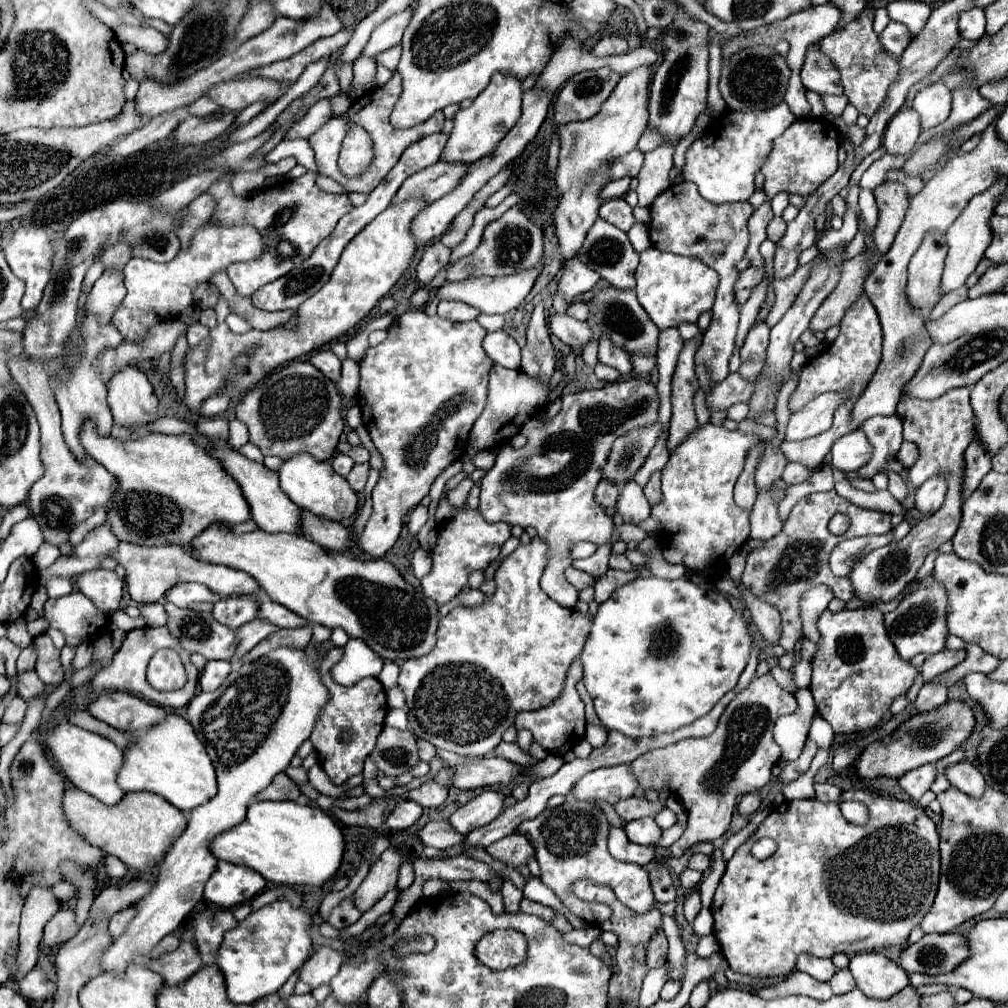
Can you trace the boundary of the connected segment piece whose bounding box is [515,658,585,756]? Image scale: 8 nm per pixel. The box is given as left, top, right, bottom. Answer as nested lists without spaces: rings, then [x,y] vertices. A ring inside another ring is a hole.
[[[575,658],[573,664],[569,666],[563,692],[553,704],[545,706],[543,710],[519,712],[517,718],[515,718],[515,720],[525,720],[525,728],[533,732],[535,742],[539,742],[547,752],[553,752],[553,754],[559,754],[559,756],[569,752],[585,736],[585,704],[581,702],[581,698],[579,698],[579,694],[575,690],[577,680],[581,680],[581,660],[579,658]]]

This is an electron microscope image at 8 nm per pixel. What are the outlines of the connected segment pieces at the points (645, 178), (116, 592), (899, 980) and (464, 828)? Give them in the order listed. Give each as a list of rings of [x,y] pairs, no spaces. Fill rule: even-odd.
[[[661,144],[655,150],[645,154],[645,164],[637,176],[639,186],[637,186],[637,196],[639,204],[637,206],[651,206],[653,200],[665,192],[671,184],[669,180],[669,170],[673,166],[673,152],[675,148],[671,144]]]
[[[89,570],[75,578],[75,586],[79,592],[89,596],[99,610],[105,614],[113,614],[121,604],[123,580],[117,578],[111,570]]]
[[[877,952],[855,954],[849,970],[857,988],[861,988],[869,998],[885,1000],[909,986],[909,974],[899,964]]]
[[[485,790],[483,794],[479,794],[477,798],[467,802],[465,806],[461,806],[449,818],[449,824],[461,834],[469,834],[471,830],[475,830],[479,826],[485,826],[487,822],[495,820],[505,810],[503,802],[505,802],[505,794],[503,792]]]

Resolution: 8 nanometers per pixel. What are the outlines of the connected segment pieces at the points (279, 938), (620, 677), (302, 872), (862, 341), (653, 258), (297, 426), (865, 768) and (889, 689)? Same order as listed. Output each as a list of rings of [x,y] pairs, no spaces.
[[[283,900],[249,914],[237,928],[225,932],[219,950],[211,956],[211,964],[223,972],[229,1000],[233,1004],[251,1004],[257,998],[275,994],[309,956],[313,946],[309,926],[311,916],[303,908],[293,908]]]
[[[657,576],[635,578],[633,582],[615,590],[611,594],[611,598],[599,606],[599,612],[595,614],[595,620],[593,620],[589,640],[587,640],[585,650],[583,650],[583,682],[585,682],[589,696],[595,702],[595,712],[597,712],[603,726],[607,726],[609,730],[619,730],[621,734],[625,734],[629,738],[655,736],[661,732],[673,732],[673,730],[677,730],[685,724],[691,724],[693,720],[705,716],[729,690],[733,690],[733,686],[737,684],[737,678],[741,676],[741,672],[747,664],[749,646],[751,646],[751,634],[749,634],[747,622],[743,616],[739,616],[731,608],[729,600],[723,594],[705,590],[705,588],[693,584],[691,580],[665,580],[665,578],[657,578]]]
[[[253,802],[249,806],[247,818],[239,826],[227,830],[227,834],[217,836],[211,848],[219,860],[249,866],[271,884],[319,888],[337,874],[343,852],[345,852],[345,838],[335,818],[323,812],[319,806],[303,806],[297,802]]]
[[[861,294],[845,312],[837,340],[831,342],[819,356],[811,358],[803,366],[797,390],[791,394],[791,400],[789,400],[791,412],[805,406],[811,398],[817,398],[817,394],[823,394],[829,390],[845,390],[849,382],[857,382],[857,386],[861,386],[861,382],[865,382],[865,378],[873,374],[873,366],[877,366],[877,358],[881,358],[881,340],[883,336],[881,336],[877,310],[867,298],[867,294]]]
[[[651,246],[639,254],[635,278],[637,278],[637,298],[639,302],[643,300],[641,306],[659,326],[659,330],[677,326],[681,322],[697,322],[699,314],[711,310],[713,306],[717,290],[717,274],[709,266],[697,262],[697,258],[661,252]]]
[[[289,362],[281,368],[275,368],[271,374],[267,374],[257,386],[247,390],[241,400],[235,406],[235,416],[249,428],[251,442],[259,446],[263,456],[281,456],[285,460],[293,458],[295,454],[311,454],[317,460],[329,460],[337,448],[339,436],[345,428],[345,420],[341,416],[341,394],[335,388],[335,384],[325,378],[311,362]]]
[[[947,702],[945,706],[933,710],[931,714],[913,716],[911,720],[903,722],[895,734],[869,744],[859,756],[855,770],[863,778],[877,778],[877,776],[899,778],[901,774],[917,766],[923,766],[927,762],[937,762],[939,758],[951,754],[955,748],[963,744],[965,738],[969,738],[973,726],[975,726],[973,710],[965,702]]]
[[[877,608],[841,610],[837,614],[825,610],[819,616],[819,632],[821,632],[821,640],[817,642],[817,650],[811,658],[813,678],[809,684],[819,716],[831,724],[835,734],[853,734],[853,732],[873,728],[881,720],[881,716],[889,710],[893,698],[897,698],[899,694],[911,688],[917,676],[917,668],[897,658],[897,652],[893,650],[893,644],[885,634],[883,614]]]

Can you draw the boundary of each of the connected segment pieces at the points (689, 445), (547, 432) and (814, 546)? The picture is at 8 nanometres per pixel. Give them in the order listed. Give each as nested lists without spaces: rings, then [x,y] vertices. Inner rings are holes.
[[[705,424],[691,432],[673,452],[663,468],[663,498],[651,508],[651,516],[661,524],[663,530],[671,534],[671,544],[685,554],[683,566],[691,572],[719,572],[729,562],[735,552],[739,552],[749,538],[749,512],[741,510],[733,500],[733,486],[743,470],[745,454],[759,438],[755,434],[741,434],[737,430],[727,430],[723,426]]]
[[[631,376],[599,390],[565,394],[561,402],[559,414],[549,424],[541,424],[539,418],[529,418],[521,426],[521,434],[527,436],[527,446],[517,450],[505,444],[499,450],[495,466],[479,486],[479,512],[487,522],[509,522],[521,528],[533,526],[539,538],[549,546],[549,562],[541,578],[541,588],[561,606],[575,608],[577,590],[565,582],[563,576],[563,570],[571,566],[573,544],[589,541],[601,546],[607,544],[615,532],[625,542],[641,542],[647,536],[645,530],[633,524],[615,526],[613,518],[595,502],[595,488],[613,442],[633,428],[655,424],[659,396],[653,382]]]
[[[835,490],[831,492],[817,492],[811,494],[795,504],[791,510],[787,522],[783,524],[783,530],[765,542],[761,550],[755,550],[747,556],[747,566],[743,572],[743,586],[753,592],[763,602],[773,604],[779,614],[781,614],[781,626],[783,626],[783,636],[779,646],[783,650],[793,650],[795,642],[799,640],[801,632],[801,618],[799,618],[799,600],[805,590],[817,584],[827,584],[833,588],[835,598],[849,602],[855,598],[855,590],[851,586],[849,578],[839,578],[833,576],[829,568],[829,554],[831,550],[843,540],[843,538],[855,538],[855,536],[871,536],[871,534],[885,534],[892,529],[891,514],[878,510],[865,510],[859,508],[845,498],[841,498]],[[837,514],[845,514],[851,520],[851,526],[845,534],[833,536],[829,532],[829,520]]]

